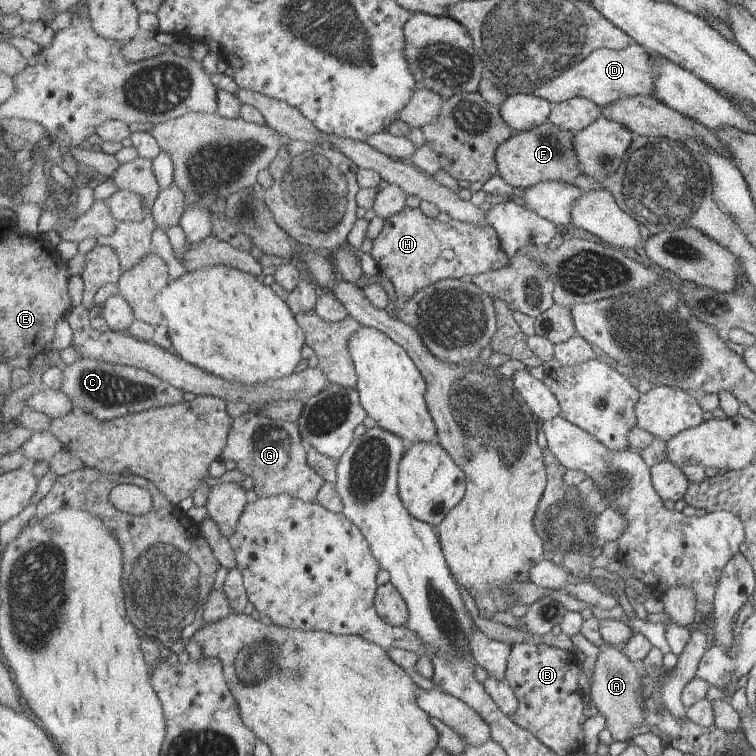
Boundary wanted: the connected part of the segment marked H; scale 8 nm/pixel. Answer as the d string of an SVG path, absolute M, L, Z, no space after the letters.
M405 207L399 214L384 220L383 229L374 238L374 245L370 252L375 260L379 273L382 273L394 286L397 301L406 304L423 289L445 279L463 278L463 276L477 276L481 272L501 270L509 264L509 256L503 248L497 229L493 225L476 225L451 218L441 222L439 218L425 216L421 208Z

